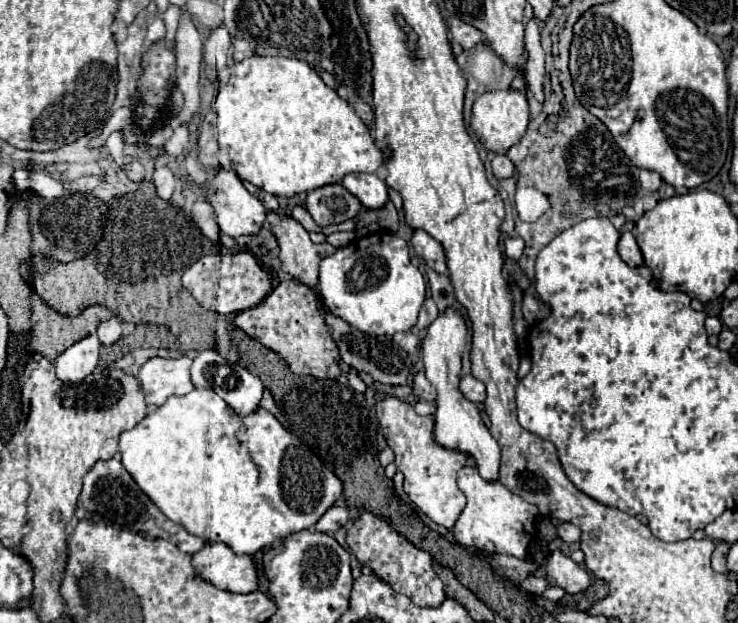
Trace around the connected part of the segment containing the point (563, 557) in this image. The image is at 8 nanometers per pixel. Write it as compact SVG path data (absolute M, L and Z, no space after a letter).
M553 550L547 556L547 564L545 564L547 576L553 584L561 586L565 592L569 594L577 594L589 588L591 584L591 574L587 572L587 568L583 568L581 564L573 562L567 554L563 554L561 550Z

